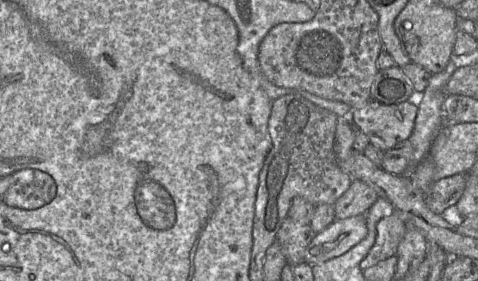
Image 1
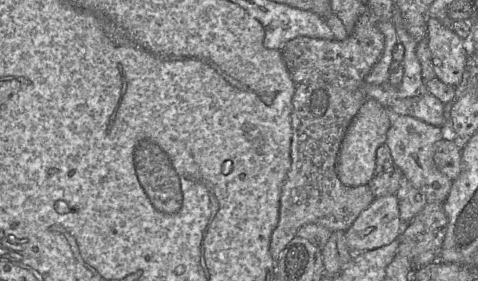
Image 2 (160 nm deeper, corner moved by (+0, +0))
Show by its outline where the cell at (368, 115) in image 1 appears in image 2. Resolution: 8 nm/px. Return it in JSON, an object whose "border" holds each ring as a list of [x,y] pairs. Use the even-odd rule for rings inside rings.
{"border":[[[387,109],[390,127],[387,131],[385,145],[390,149],[394,166],[419,190],[428,202],[444,203],[452,187],[453,180],[440,172],[434,164],[434,145],[442,139],[454,139],[451,128],[443,130],[407,115],[400,115]]]}

